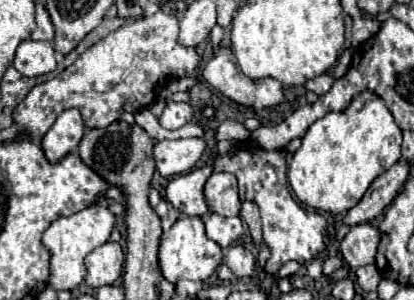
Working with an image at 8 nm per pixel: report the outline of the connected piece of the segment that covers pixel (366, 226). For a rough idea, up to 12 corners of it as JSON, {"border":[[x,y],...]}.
{"border":[[360,223],[342,239],[340,251],[352,267],[376,263],[380,231]]}

